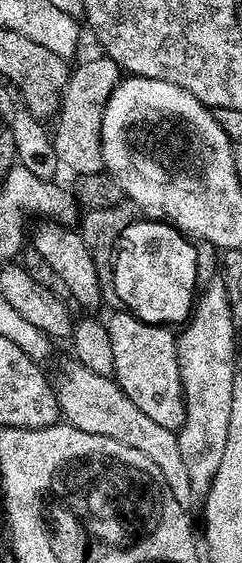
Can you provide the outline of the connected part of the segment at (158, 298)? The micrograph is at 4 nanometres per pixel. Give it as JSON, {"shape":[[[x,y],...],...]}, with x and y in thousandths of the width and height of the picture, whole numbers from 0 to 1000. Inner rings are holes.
{"shape":[[[566,387],[525,401],[492,419],[463,467],[459,512],[512,538],[504,542],[607,575],[731,579],[760,574],[798,551],[818,513],[814,448],[802,437],[810,439],[777,421],[690,393]]]}

